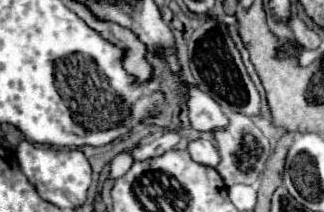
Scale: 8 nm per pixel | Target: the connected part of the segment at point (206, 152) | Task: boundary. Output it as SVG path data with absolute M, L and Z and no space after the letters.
M197 138L187 144L187 152L191 158L203 166L217 166L219 164L219 152L215 144L209 138Z

